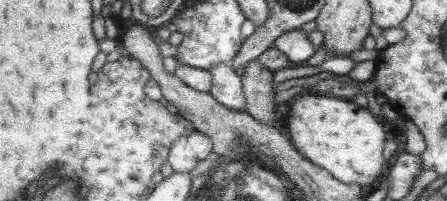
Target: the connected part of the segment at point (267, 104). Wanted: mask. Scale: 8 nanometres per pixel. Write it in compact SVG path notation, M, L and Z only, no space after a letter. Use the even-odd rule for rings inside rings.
M258 60L244 66L241 90L244 96L244 111L256 122L266 126L280 126L281 108L272 103L274 98L272 72L266 70Z

